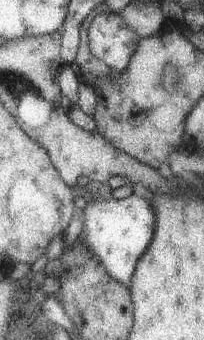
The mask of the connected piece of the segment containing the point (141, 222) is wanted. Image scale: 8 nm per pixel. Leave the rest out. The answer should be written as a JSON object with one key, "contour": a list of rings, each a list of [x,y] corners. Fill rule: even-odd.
{"contour":[[[131,194],[121,199],[115,199],[113,196],[107,199],[91,199],[86,201],[83,207],[83,228],[78,239],[81,239],[85,247],[101,261],[111,279],[127,286],[135,264],[151,243],[154,227],[155,211],[151,207],[151,198]]]}

